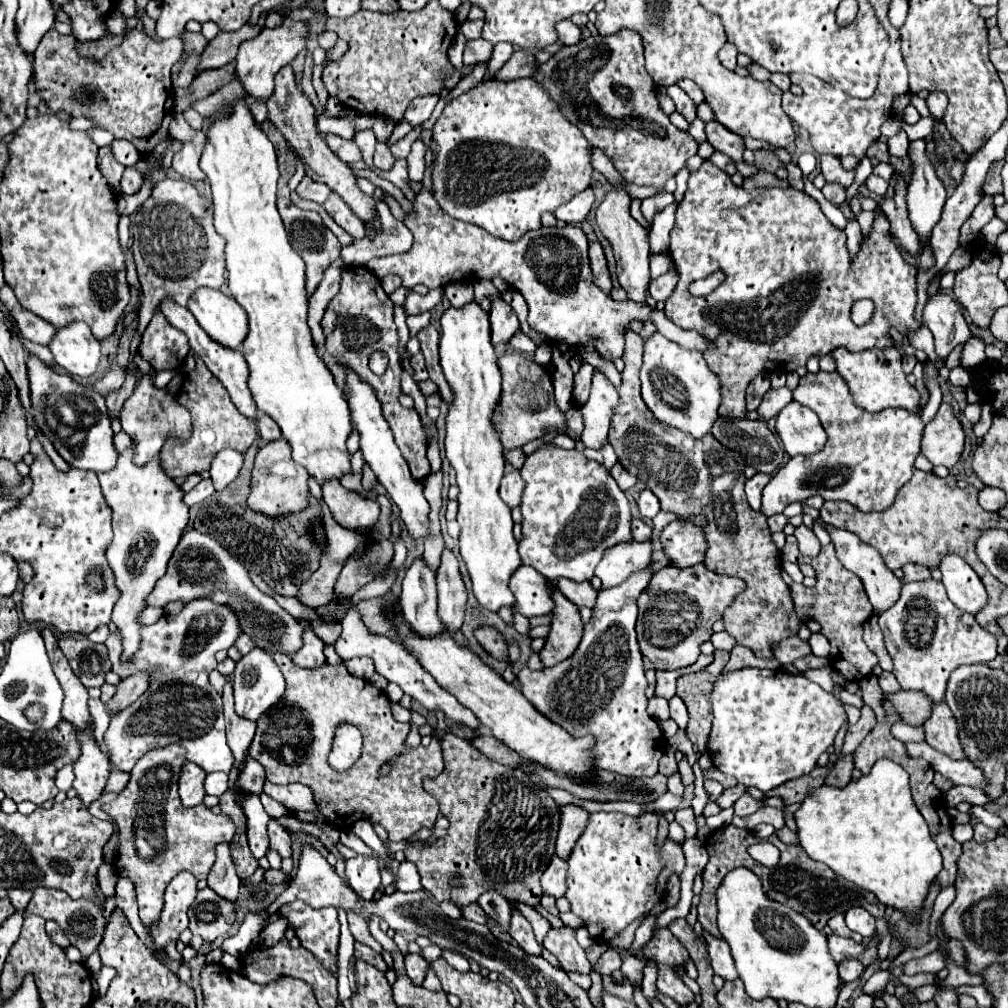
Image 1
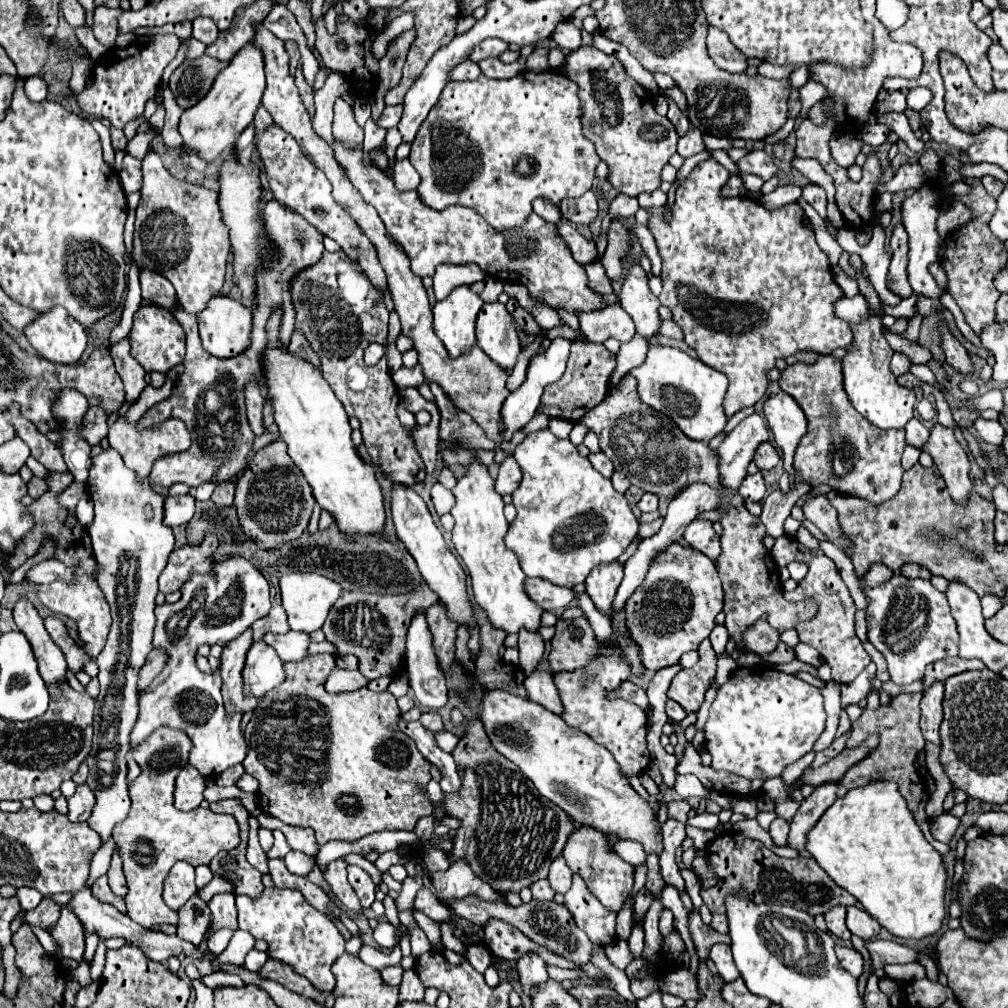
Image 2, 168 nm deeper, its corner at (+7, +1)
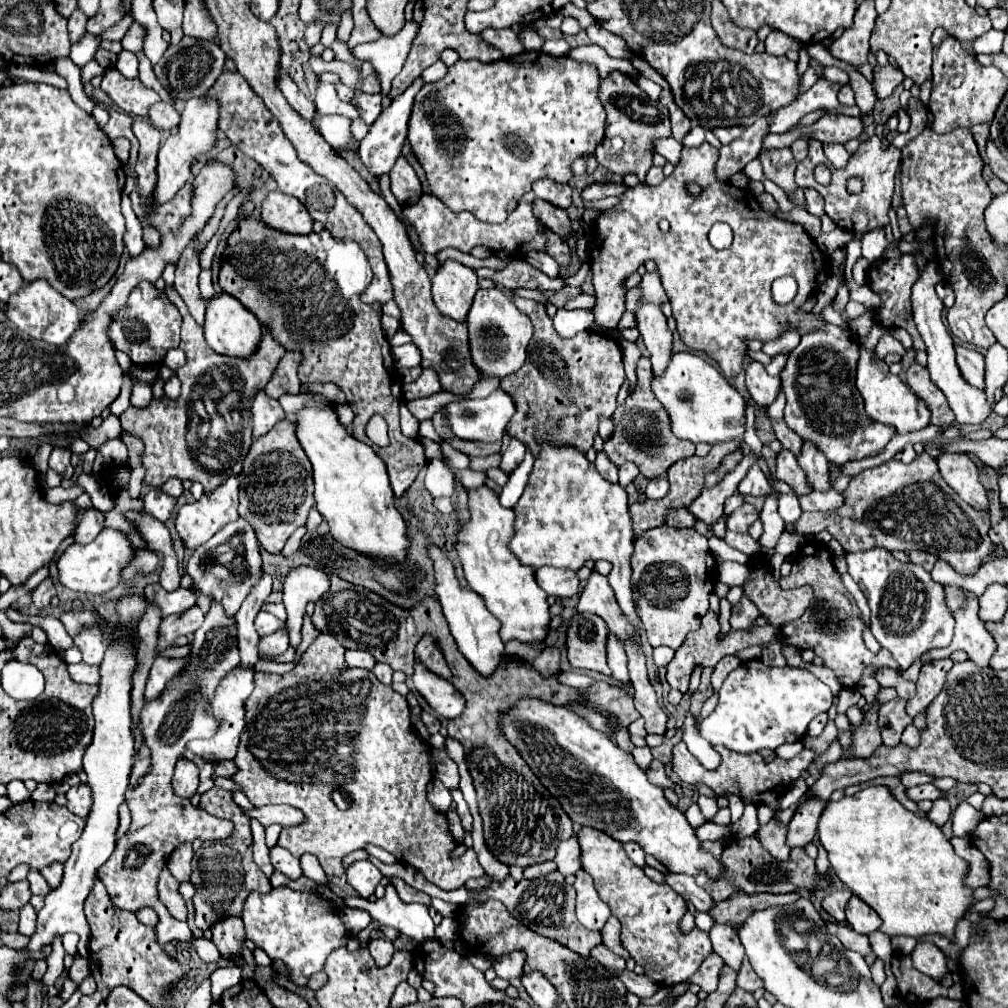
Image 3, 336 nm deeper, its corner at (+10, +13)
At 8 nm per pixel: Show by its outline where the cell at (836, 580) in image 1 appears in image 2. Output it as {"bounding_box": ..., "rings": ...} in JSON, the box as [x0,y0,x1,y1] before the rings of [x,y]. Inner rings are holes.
{"bounding_box":[771,536,871,684],"rings":[[[781,536],[781,538],[775,540],[775,546],[771,550],[775,562],[779,562],[779,552],[777,550],[797,550],[795,560],[809,564],[807,576],[797,584],[797,588],[793,592],[785,592],[785,598],[787,600],[815,598],[819,602],[819,614],[811,622],[801,622],[797,626],[799,640],[803,644],[809,644],[809,646],[819,650],[819,654],[831,666],[833,680],[837,684],[851,684],[861,674],[861,670],[869,664],[871,658],[863,650],[863,644],[859,642],[859,638],[855,636],[855,604],[853,604],[853,598],[851,598],[845,582],[841,580],[841,574],[839,574],[837,566],[821,550],[813,552],[813,550],[799,548],[799,542],[789,540],[789,536]]]}

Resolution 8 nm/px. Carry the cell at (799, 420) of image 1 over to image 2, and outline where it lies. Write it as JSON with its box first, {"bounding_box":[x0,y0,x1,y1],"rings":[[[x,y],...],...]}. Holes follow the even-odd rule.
{"bounding_box":[763,394,807,472],"rings":[[[773,394],[763,402],[763,414],[767,418],[767,424],[771,432],[775,434],[777,446],[783,450],[783,464],[785,470],[791,472],[793,468],[793,454],[807,432],[807,420],[803,410],[797,406],[797,402],[785,394]]]}

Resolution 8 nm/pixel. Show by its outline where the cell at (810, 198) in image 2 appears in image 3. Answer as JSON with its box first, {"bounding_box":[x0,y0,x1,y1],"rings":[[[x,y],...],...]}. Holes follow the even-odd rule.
{"bounding_box":[804,188,824,216],"rings":[[[804,188],[804,196],[806,196],[808,212],[814,214],[814,216],[822,216],[822,214],[824,214],[824,202],[822,202],[822,196],[820,196],[814,188]]]}

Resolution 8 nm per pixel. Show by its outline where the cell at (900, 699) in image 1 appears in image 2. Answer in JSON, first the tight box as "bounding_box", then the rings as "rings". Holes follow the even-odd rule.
{"bounding_box":[925,656,983,688],"rings":[[[959,656],[935,662],[933,666],[929,666],[929,672],[925,674],[925,688],[929,688],[935,680],[947,680],[953,674],[971,670],[971,668],[983,668],[983,662],[981,660],[963,660]]]}

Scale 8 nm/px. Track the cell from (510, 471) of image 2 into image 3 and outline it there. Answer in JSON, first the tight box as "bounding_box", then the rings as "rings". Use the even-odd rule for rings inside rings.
{"bounding_box":[500,438,524,474],"rings":[[[512,438],[510,440],[510,444],[508,444],[508,448],[504,450],[504,454],[502,454],[502,462],[500,462],[500,470],[504,472],[504,474],[512,474],[518,466],[520,466],[520,462],[524,460],[524,444],[520,442],[520,440],[516,440],[516,438]]]}

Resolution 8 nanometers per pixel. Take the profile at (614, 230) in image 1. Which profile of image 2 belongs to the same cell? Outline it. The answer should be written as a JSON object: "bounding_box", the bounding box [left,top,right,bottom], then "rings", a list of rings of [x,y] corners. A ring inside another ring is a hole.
{"bounding_box":[619,264,661,338],"rings":[[[631,264],[619,292],[621,308],[633,318],[637,334],[643,338],[655,338],[661,328],[659,316],[659,298],[651,294],[647,286],[647,274],[639,264]]]}

